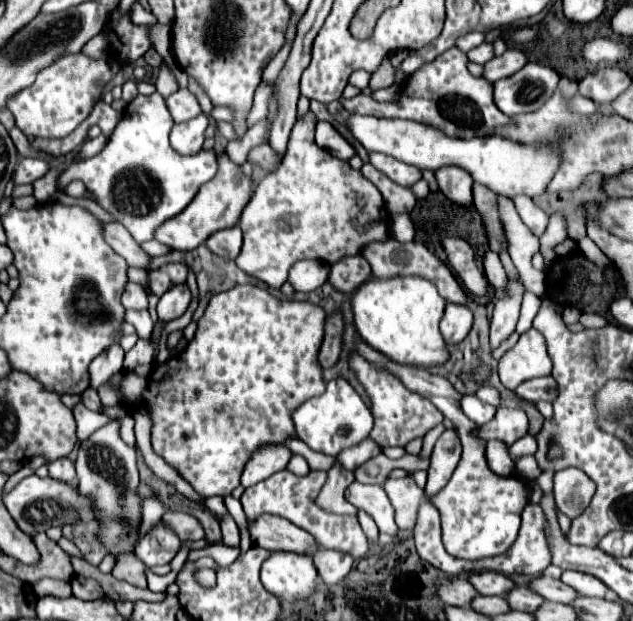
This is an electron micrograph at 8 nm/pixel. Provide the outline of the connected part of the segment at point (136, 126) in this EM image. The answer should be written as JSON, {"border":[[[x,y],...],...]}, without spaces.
{"border":[[[155,92],[151,96],[137,96],[133,102],[127,104],[123,112],[123,120],[117,124],[115,132],[111,134],[107,146],[93,158],[73,164],[59,176],[59,186],[67,186],[71,180],[81,180],[89,192],[93,192],[99,204],[111,212],[141,244],[155,238],[155,230],[169,218],[183,212],[189,202],[199,192],[201,184],[211,180],[217,172],[217,156],[213,150],[195,156],[181,156],[169,144],[169,132],[173,128],[173,118],[165,106],[165,100]]]}

